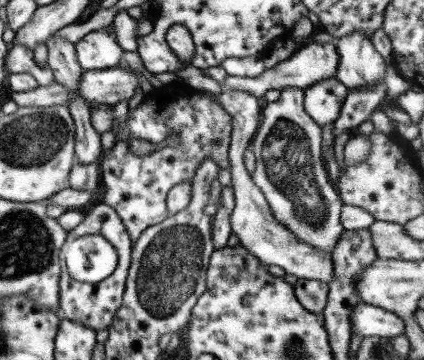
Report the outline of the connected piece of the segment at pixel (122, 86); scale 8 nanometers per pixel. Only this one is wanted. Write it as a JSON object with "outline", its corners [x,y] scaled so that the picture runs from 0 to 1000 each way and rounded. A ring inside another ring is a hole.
{"outline":[[[281,183],[255,192],[210,192],[196,197],[189,225],[184,225],[184,261],[200,269],[205,286],[245,286],[274,292],[281,281],[304,278],[318,264],[328,225],[318,194],[302,200]]]}

